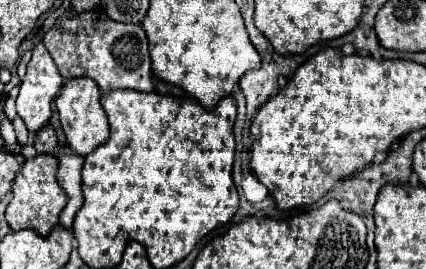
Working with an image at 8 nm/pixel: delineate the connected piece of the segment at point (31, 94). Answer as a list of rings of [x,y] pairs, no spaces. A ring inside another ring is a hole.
[[[42,42],[36,44],[16,100],[18,114],[26,122],[26,128],[30,132],[38,132],[42,126],[48,124],[52,116],[52,100],[62,84],[64,78],[52,62],[46,46]]]

